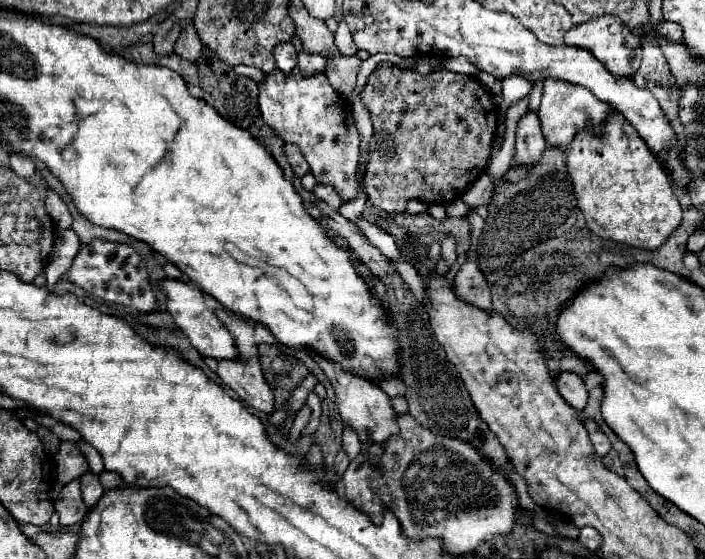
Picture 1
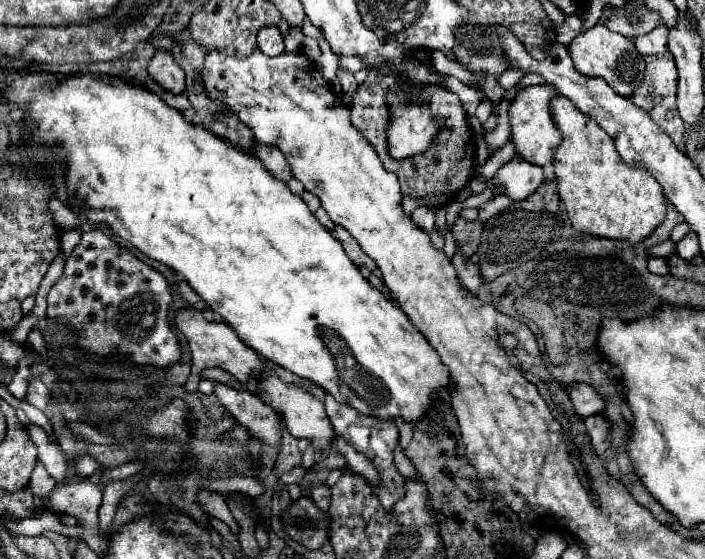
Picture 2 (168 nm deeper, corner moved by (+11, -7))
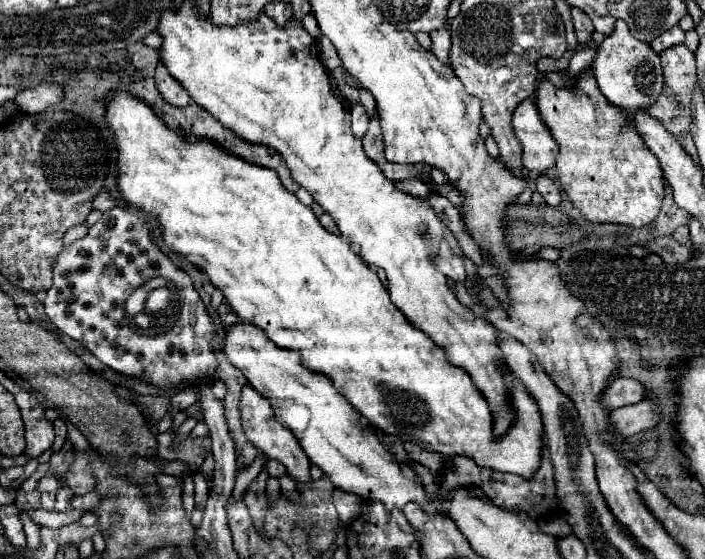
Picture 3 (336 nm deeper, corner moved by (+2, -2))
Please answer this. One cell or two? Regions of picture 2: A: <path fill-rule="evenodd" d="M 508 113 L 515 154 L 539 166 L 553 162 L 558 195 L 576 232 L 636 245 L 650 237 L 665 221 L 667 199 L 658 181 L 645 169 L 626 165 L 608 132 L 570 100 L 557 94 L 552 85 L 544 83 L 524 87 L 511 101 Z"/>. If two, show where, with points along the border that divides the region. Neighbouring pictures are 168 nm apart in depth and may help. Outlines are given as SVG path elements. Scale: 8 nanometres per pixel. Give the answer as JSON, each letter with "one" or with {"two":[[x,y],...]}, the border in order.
{"A":{"two":[[557,95],[551,99],[550,107],[561,133],[561,141],[555,149],[553,161]]}}

